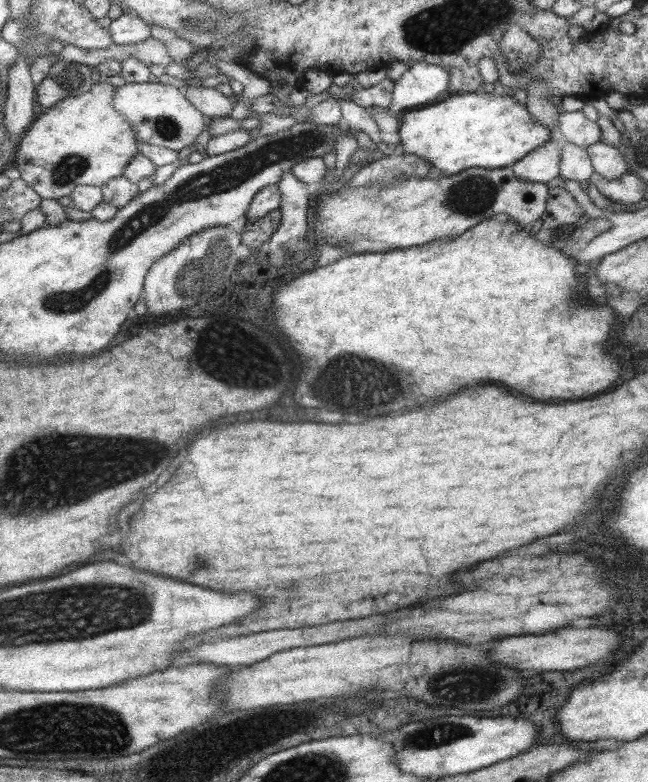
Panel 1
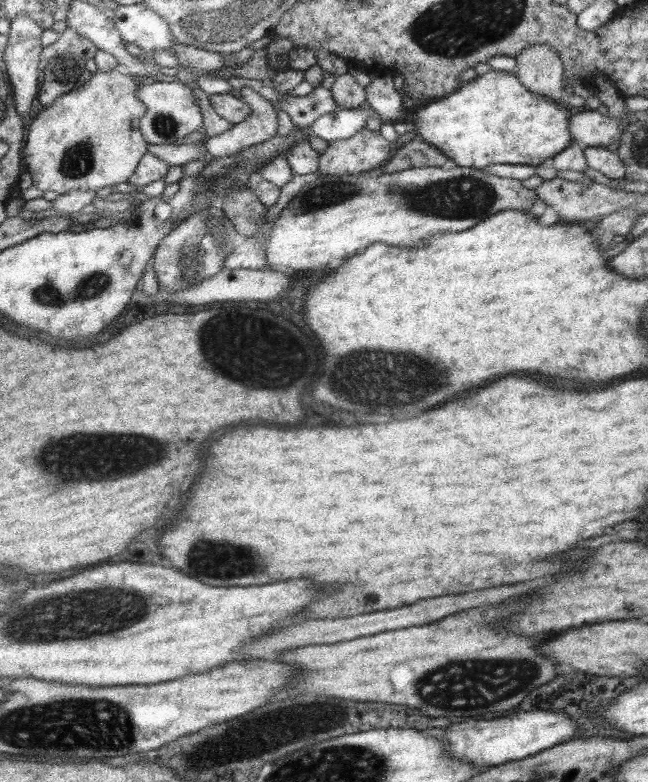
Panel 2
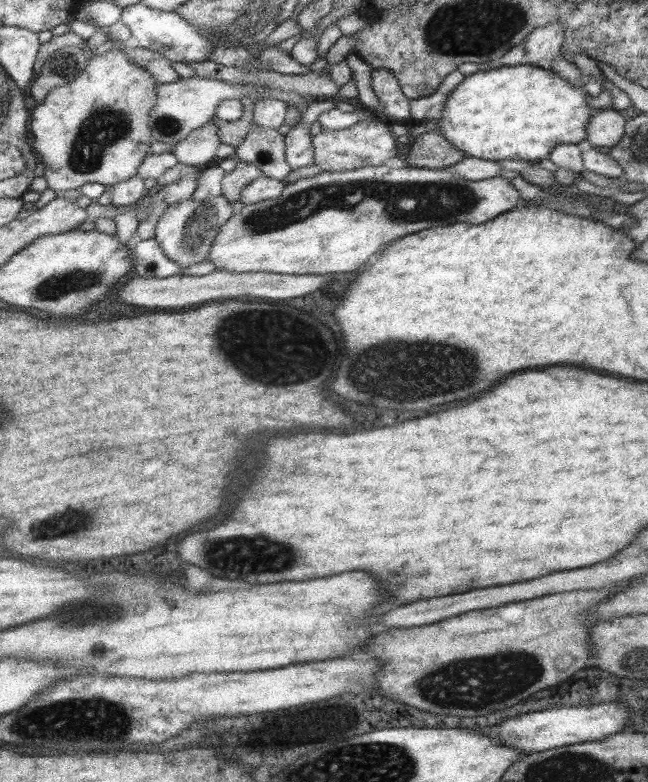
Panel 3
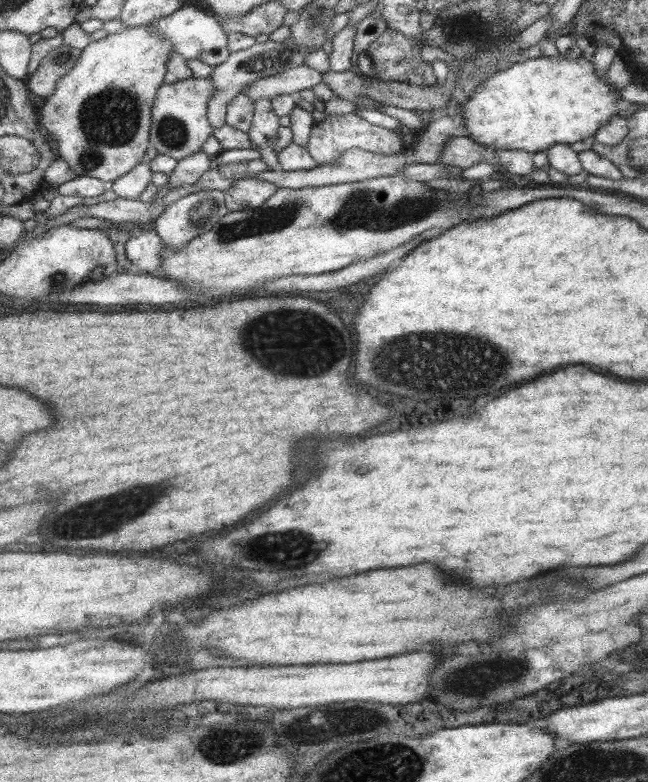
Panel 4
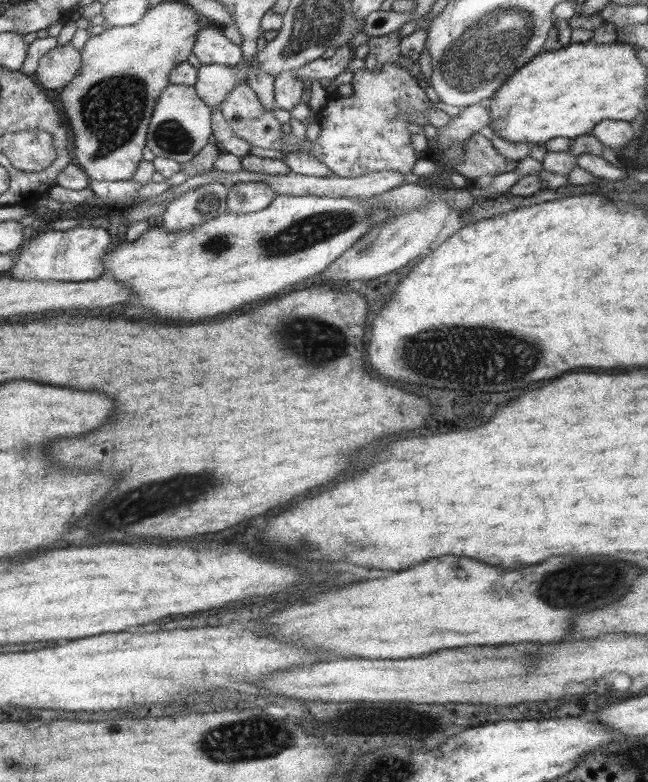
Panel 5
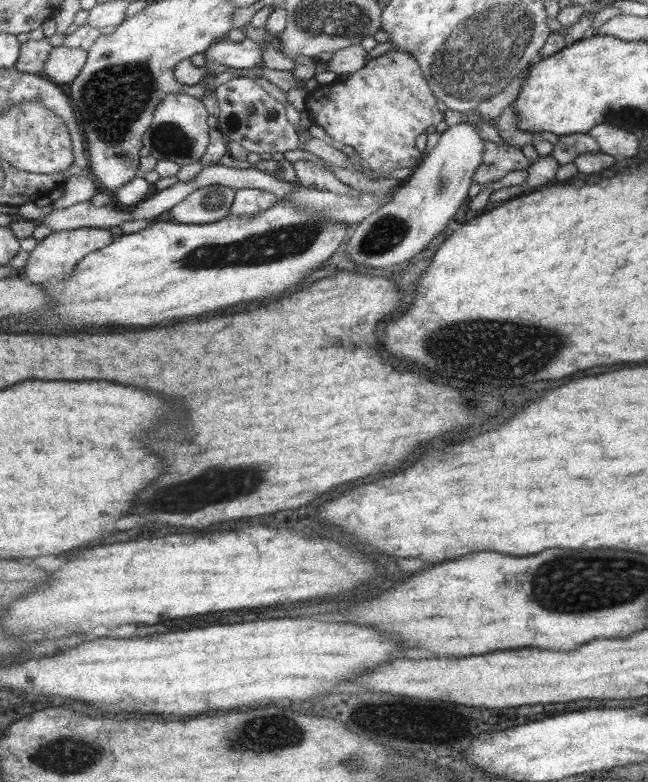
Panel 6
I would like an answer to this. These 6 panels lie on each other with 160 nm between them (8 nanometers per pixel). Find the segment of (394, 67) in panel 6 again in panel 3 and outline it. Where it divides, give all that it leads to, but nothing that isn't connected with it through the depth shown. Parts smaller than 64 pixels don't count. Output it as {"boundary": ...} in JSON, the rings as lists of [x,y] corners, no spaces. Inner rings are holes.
{"boundary":[[[359,120],[343,130],[321,127],[319,133],[311,137],[311,144],[314,148],[314,165],[325,172],[343,172],[363,166],[381,165],[387,158],[396,158],[397,152],[387,126],[371,124],[368,120]]]}

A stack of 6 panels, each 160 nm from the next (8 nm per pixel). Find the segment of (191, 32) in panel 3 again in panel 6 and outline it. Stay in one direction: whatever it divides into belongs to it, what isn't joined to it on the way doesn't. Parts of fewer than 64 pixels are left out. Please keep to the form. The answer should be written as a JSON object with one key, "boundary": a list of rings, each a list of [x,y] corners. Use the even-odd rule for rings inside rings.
{"boundary":[[[225,38],[212,44],[205,52],[207,61],[219,63],[227,68],[251,69],[263,67],[261,43],[246,38],[243,42],[233,42]]]}

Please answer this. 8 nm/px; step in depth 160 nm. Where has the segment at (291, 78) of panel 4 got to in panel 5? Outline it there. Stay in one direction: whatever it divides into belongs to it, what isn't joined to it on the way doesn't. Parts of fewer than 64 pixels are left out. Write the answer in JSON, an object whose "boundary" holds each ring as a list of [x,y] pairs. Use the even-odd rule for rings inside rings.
{"boundary":[[[343,45],[336,49],[331,58],[325,60],[317,58],[301,68],[297,68],[293,71],[293,75],[299,82],[321,80],[321,78],[332,80],[333,77],[345,72],[353,58],[354,55],[351,55],[346,45]]]}

